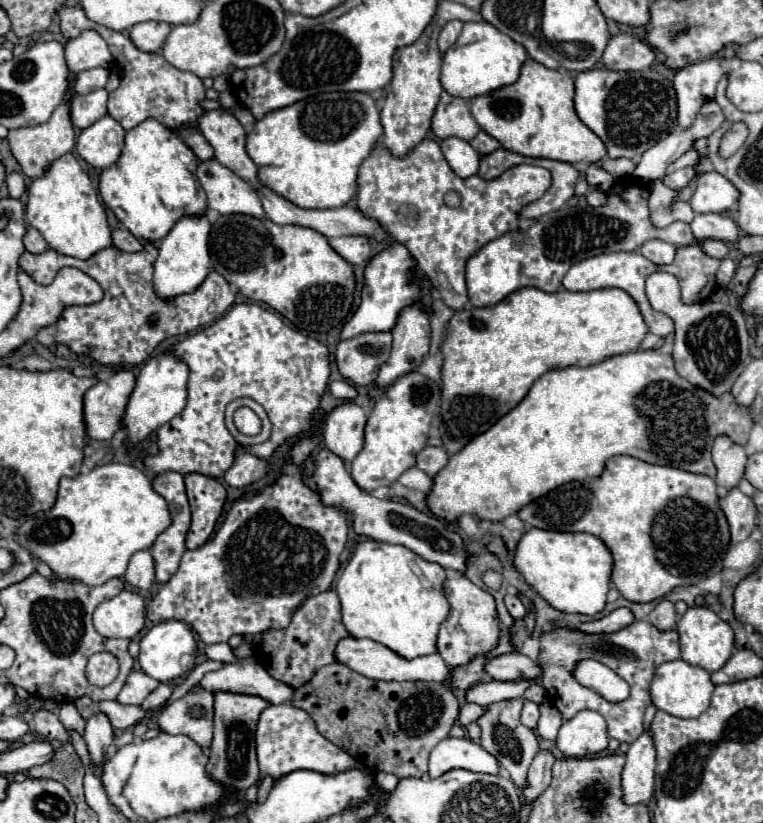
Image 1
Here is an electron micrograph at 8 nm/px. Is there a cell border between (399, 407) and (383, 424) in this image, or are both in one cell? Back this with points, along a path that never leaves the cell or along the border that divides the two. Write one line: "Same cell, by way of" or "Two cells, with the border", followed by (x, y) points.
Same cell, by way of (395, 419)

